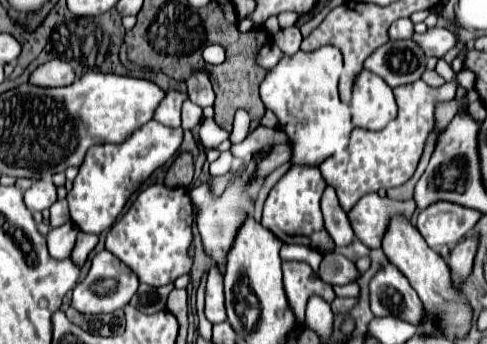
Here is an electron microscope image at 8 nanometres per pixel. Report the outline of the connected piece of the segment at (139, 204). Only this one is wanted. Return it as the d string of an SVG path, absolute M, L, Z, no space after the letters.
M153 184L141 190L131 208L125 212L125 216L111 226L111 230L107 232L105 248L119 260L123 260L127 266L131 266L139 276L139 282L159 288L163 284L175 282L179 276L191 270L191 258L187 256L187 248L191 244L191 224L193 224L193 204L189 192L185 188L167 188L163 184Z

